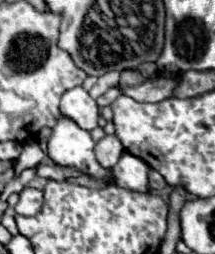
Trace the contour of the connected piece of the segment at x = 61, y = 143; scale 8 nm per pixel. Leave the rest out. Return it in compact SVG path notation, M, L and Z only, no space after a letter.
M58 117L48 139L48 155L54 163L76 167L92 179L112 181L112 173L100 167L94 157L94 141L88 131L80 129L72 119Z

